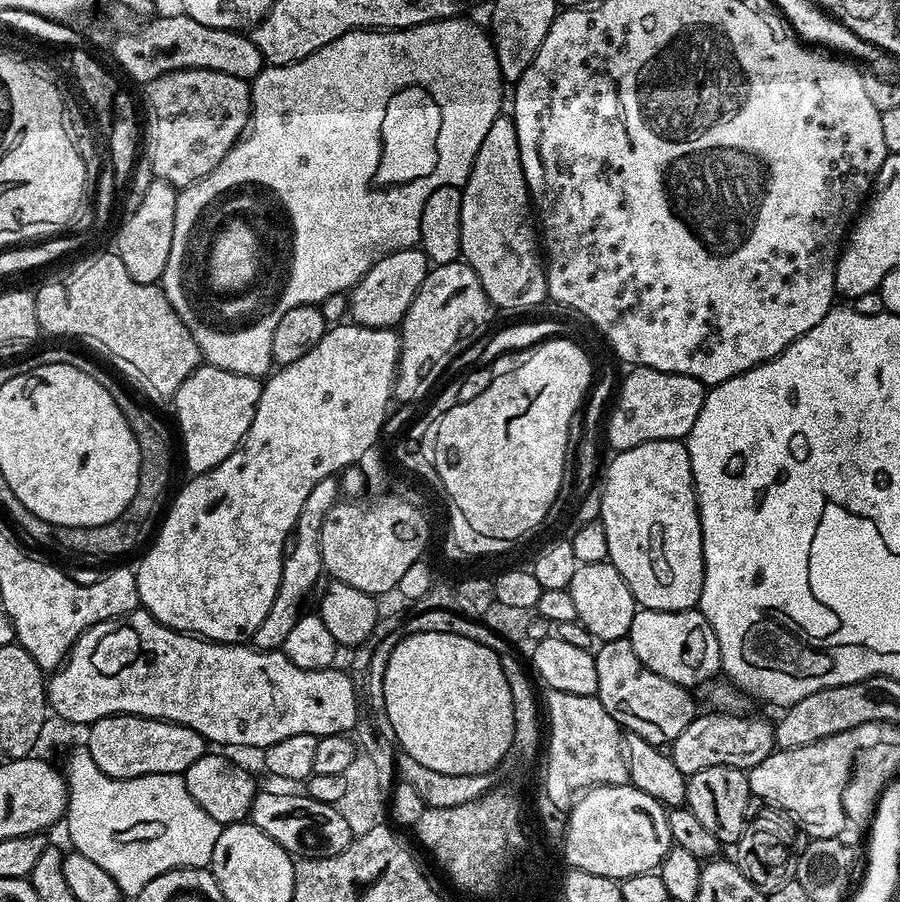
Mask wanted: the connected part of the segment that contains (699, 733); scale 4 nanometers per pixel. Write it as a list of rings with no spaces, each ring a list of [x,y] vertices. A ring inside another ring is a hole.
[[[712,710],[709,711],[709,716],[704,714],[697,715],[694,722],[690,722],[690,726],[686,726],[686,730],[682,730],[682,734],[678,734],[678,738],[674,738],[670,745],[670,755],[674,766],[678,766],[678,770],[682,770],[682,774],[686,777],[694,775],[698,770],[706,770],[706,766],[734,766],[735,768],[750,769],[758,766],[758,762],[762,762],[762,758],[766,758],[776,748],[776,739],[774,738],[774,724],[770,719],[763,720],[760,716],[748,716],[749,714],[733,714],[731,712],[722,712]]]

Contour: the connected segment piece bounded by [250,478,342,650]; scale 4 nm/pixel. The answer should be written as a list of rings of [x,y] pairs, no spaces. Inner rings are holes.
[[[336,478],[318,482],[318,486],[314,486],[314,490],[310,490],[310,494],[306,498],[306,506],[302,506],[302,510],[296,519],[294,535],[291,537],[290,547],[284,557],[278,594],[270,606],[266,618],[262,618],[262,626],[258,626],[258,630],[254,630],[250,641],[251,647],[261,650],[280,650],[286,642],[286,638],[289,637],[290,630],[298,622],[302,615],[300,603],[306,598],[309,599],[318,576],[325,572],[322,562],[322,550],[319,549],[322,522],[326,518],[327,512],[338,501],[341,492],[341,481]]]

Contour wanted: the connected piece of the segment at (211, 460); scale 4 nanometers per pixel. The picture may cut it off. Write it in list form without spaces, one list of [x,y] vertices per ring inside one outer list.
[[[207,362],[201,363],[200,367],[192,371],[190,378],[186,378],[182,386],[178,386],[174,407],[176,420],[180,423],[180,436],[184,439],[184,460],[188,463],[189,473],[208,472],[221,464],[234,449],[240,447],[244,435],[250,430],[250,422],[254,422],[261,387],[261,381],[257,377],[234,374]]]

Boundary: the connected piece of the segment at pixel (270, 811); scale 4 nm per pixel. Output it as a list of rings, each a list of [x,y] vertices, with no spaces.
[[[257,791],[250,822],[296,858],[330,858],[334,854],[342,854],[354,838],[350,826],[346,826],[346,818],[342,818],[334,804],[318,802],[296,792]]]

